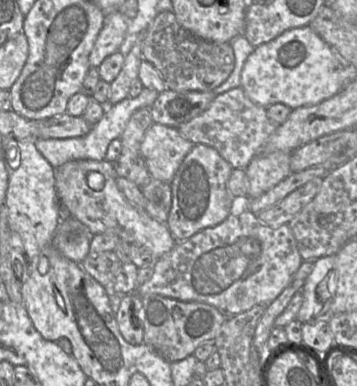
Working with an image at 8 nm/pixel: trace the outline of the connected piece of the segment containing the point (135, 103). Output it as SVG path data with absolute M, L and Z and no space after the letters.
M143 87L137 97L127 97L114 105L108 105L101 120L94 124L86 135L67 139L37 139L34 144L54 168L72 160L103 161L110 142L120 138L132 114L140 108L150 108L158 94L155 90Z

